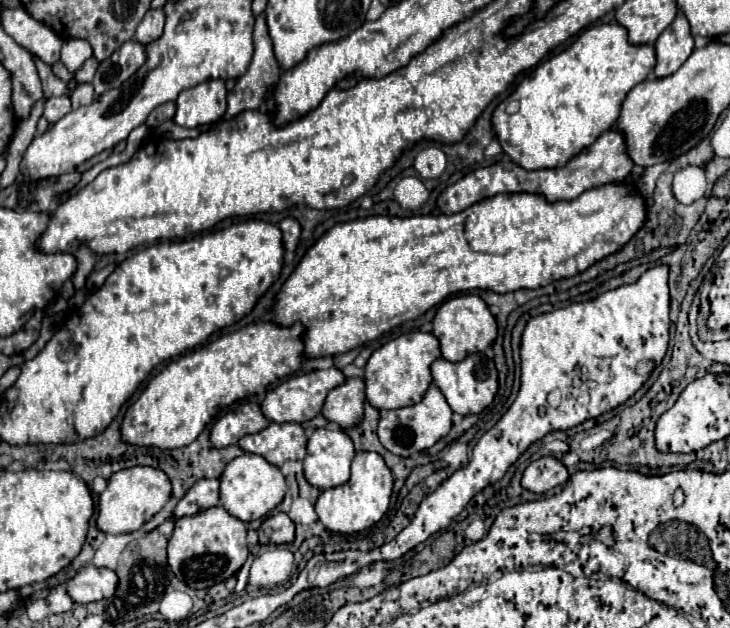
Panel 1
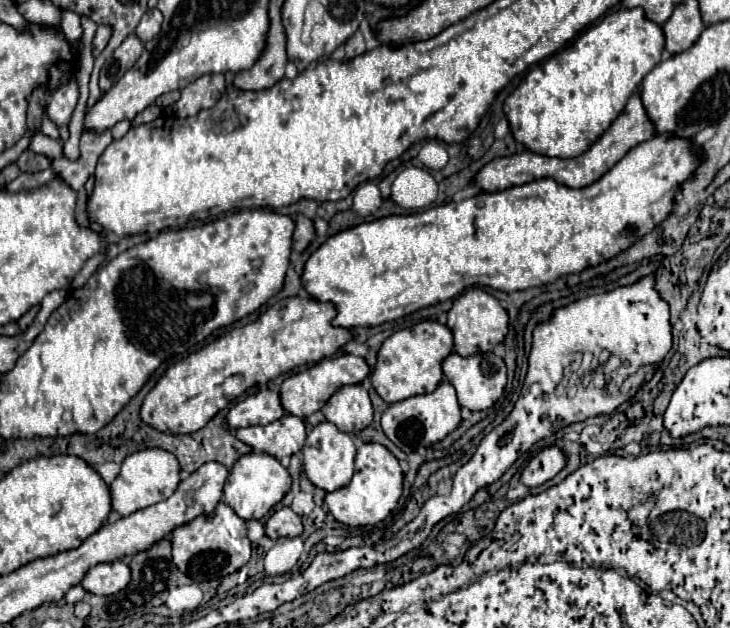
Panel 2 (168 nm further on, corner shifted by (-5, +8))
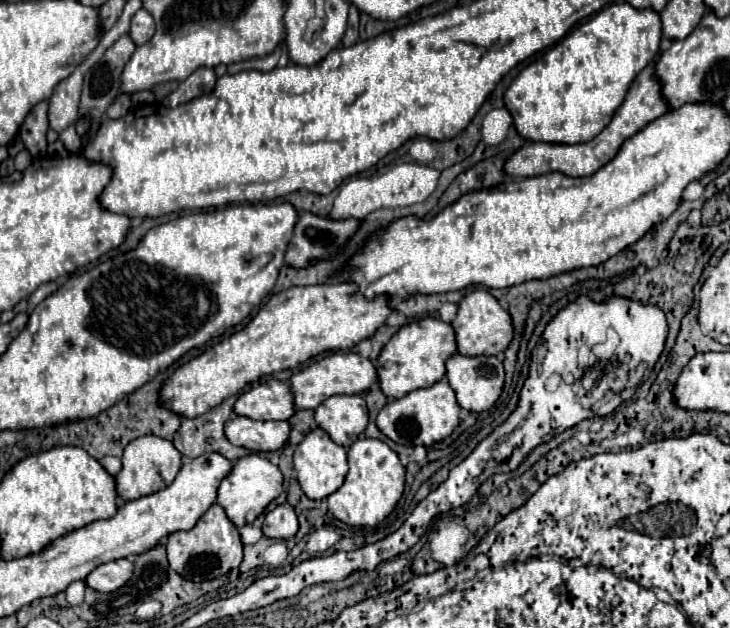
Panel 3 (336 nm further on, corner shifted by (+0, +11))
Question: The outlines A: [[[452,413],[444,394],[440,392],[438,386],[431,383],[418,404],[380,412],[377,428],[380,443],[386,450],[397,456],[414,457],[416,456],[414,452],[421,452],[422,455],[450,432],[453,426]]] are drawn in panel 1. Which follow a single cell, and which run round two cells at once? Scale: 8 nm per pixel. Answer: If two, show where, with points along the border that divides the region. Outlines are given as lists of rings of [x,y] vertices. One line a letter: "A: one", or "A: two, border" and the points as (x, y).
A: one

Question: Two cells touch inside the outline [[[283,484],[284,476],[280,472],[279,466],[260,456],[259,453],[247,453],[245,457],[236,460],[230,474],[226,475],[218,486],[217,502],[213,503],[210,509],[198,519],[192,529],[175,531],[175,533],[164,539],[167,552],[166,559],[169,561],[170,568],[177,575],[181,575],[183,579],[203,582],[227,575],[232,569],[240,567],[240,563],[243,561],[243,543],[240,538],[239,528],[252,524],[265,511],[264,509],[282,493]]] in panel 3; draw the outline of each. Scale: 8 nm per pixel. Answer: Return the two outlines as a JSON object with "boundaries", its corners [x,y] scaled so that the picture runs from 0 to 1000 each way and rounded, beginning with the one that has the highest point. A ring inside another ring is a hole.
{"boundaries":[[[[338,721],[336,728],[319,737],[315,755],[310,756],[299,774],[297,801],[304,806],[312,826],[332,841],[345,834],[388,782],[389,758],[382,742],[375,740],[355,721]]],[[[297,799],[271,826],[271,831],[263,842],[240,846],[225,858],[227,869],[229,889],[233,898],[233,904],[238,908],[242,916],[248,916],[251,922],[258,922],[266,927],[278,927],[282,924],[296,922],[296,919],[304,919],[311,916],[318,906],[329,903],[333,887],[333,865],[329,857],[327,841],[312,826],[310,815]]]]}

